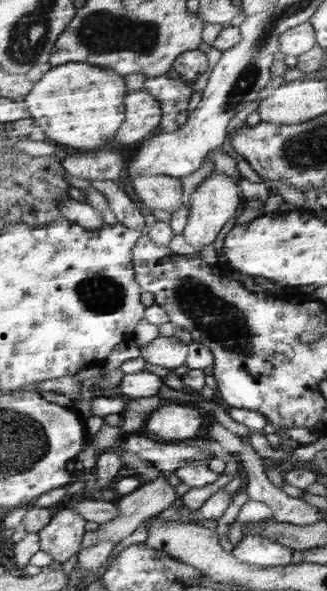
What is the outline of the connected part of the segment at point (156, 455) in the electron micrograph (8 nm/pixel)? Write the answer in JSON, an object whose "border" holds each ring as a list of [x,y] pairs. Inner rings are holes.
{"border":[[[133,433],[127,435],[124,449],[138,454],[149,460],[168,476],[170,472],[176,472],[187,464],[193,462],[206,462],[212,459],[210,451],[188,444],[160,443],[150,439],[143,433]]]}

